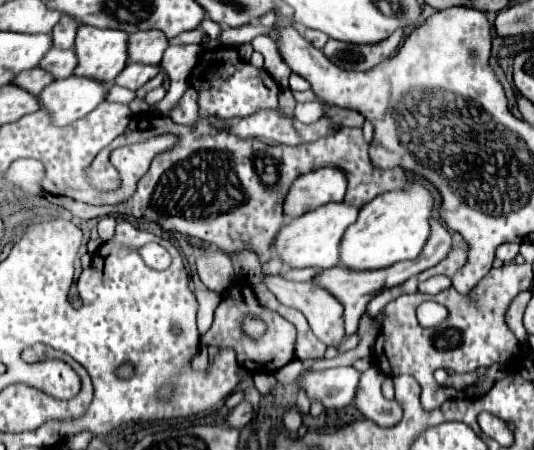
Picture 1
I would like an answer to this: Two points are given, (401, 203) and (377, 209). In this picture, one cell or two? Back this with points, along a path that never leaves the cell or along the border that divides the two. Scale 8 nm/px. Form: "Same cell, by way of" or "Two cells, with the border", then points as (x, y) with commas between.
Same cell, by way of (389, 207)

